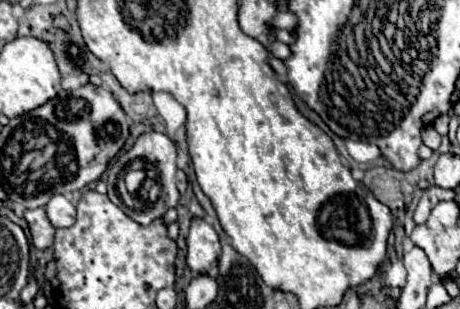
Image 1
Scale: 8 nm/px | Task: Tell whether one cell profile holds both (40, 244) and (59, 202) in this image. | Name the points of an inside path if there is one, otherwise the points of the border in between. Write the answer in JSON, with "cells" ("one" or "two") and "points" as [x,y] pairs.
{"cells":"two","points":[[45,207],[45,212],[47,213],[47,216],[49,217],[51,224],[53,224],[53,226],[56,229]]}

